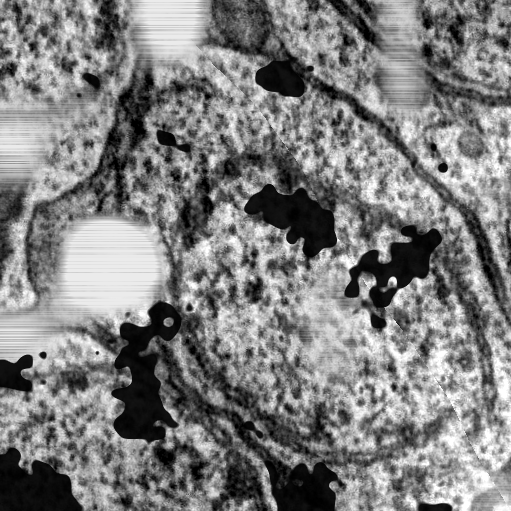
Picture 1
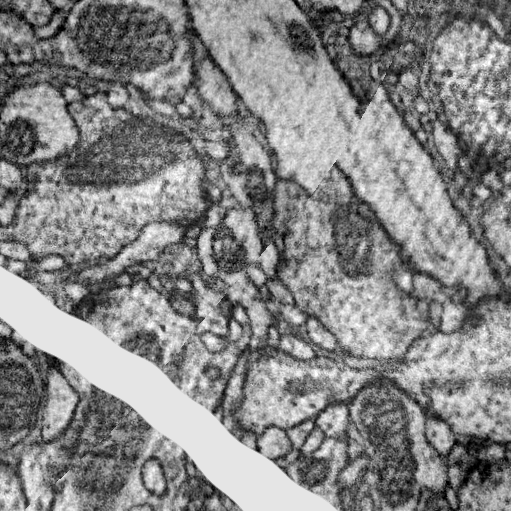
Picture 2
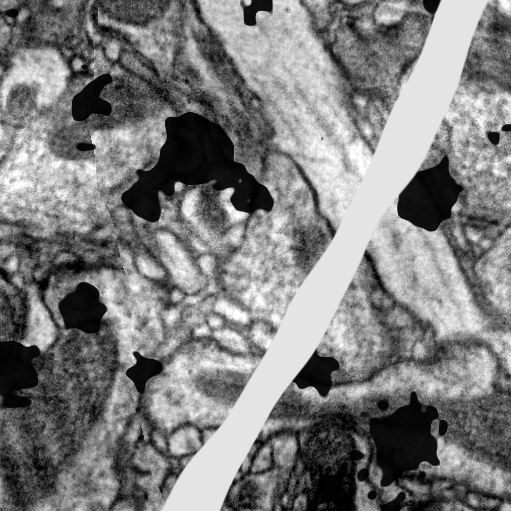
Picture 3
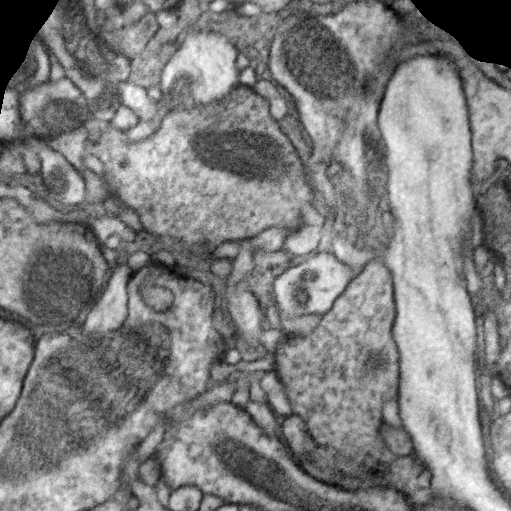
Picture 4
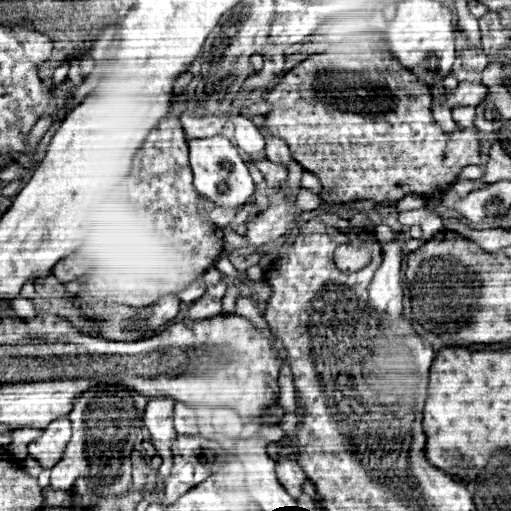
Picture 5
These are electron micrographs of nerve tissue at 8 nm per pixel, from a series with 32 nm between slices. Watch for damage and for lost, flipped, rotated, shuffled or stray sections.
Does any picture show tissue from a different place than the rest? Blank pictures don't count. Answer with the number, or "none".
1

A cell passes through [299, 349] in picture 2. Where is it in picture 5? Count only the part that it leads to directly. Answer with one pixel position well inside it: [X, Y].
[205, 307]

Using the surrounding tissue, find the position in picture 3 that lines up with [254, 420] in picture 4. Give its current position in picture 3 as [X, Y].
[222, 344]

